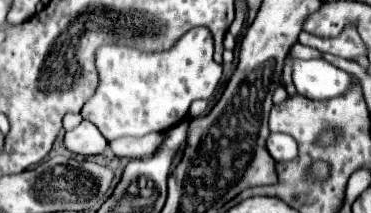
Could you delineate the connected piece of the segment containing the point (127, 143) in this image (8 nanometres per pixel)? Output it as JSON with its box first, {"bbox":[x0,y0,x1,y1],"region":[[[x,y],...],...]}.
{"bbox":[109,133,165,159],"region":[[[151,133],[143,139],[135,139],[135,137],[123,137],[117,141],[111,141],[109,147],[117,157],[127,157],[127,159],[139,159],[145,155],[155,153],[159,141],[163,141],[165,133]]]}

